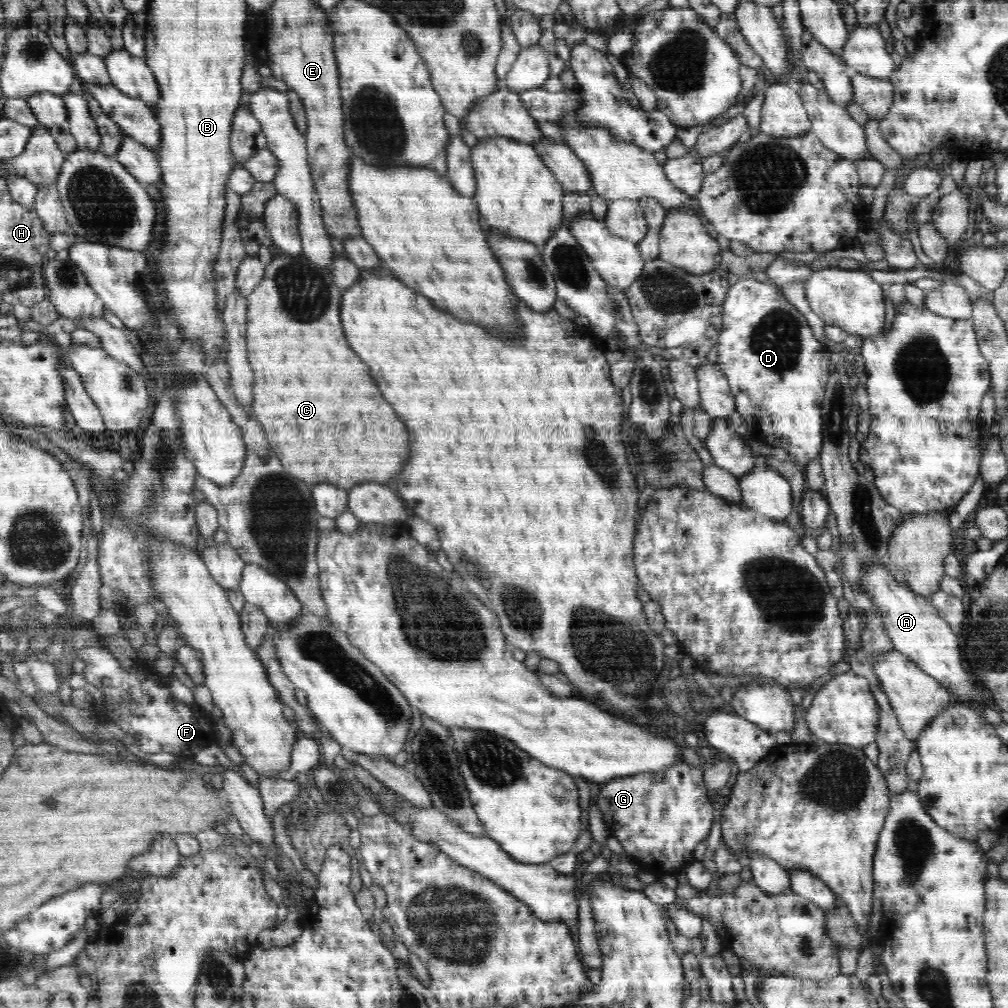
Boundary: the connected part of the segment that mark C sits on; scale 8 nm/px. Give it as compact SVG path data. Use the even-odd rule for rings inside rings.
M303 253L298 254L298 256L283 254L278 258L274 258L266 266L260 284L253 288L250 294L247 294L248 334L246 334L246 344L248 346L247 359L250 361L250 366L252 366L252 372L254 372L254 402L251 406L253 417L264 426L268 444L272 446L276 457L284 464L284 470L288 474L294 474L296 478L308 482L308 484L328 482L328 484L338 484L340 488L350 490L358 482L380 482L380 484L384 484L390 478L394 478L398 474L398 470L402 468L402 464L408 460L410 442L408 442L406 426L396 418L392 406L386 404L386 400L382 400L382 392L378 390L376 382L372 380L368 366L364 366L364 362L348 346L348 340L344 336L342 322L340 322L341 293L342 290L336 286L330 270L311 262Z

